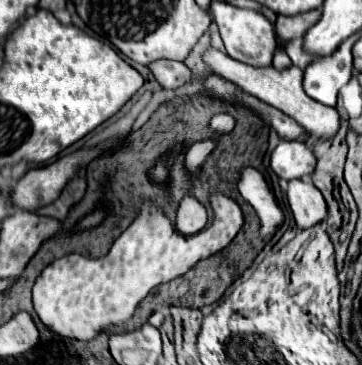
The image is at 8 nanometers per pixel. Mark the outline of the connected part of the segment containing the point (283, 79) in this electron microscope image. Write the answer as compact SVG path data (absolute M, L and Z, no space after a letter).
M208 48L206 54L204 54L204 60L206 64L210 64L214 68L216 74L224 76L226 80L234 82L236 86L240 86L244 92L256 96L258 100L282 110L284 114L288 114L290 118L298 120L298 124L302 124L314 140L318 138L330 138L338 132L338 126L340 126L340 118L338 118L338 112L336 108L330 108L330 106L324 106L324 104L318 104L316 100L312 100L310 96L306 96L304 88L302 88L302 70L296 68L296 66L290 66L282 72L278 72L274 66L268 66L268 68L254 68L254 66L248 66L248 64L242 64L242 62L236 62L232 60L228 54L222 54L220 50L216 48Z

